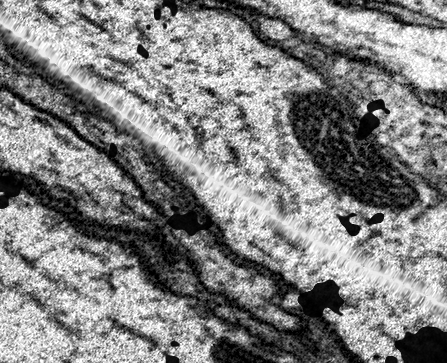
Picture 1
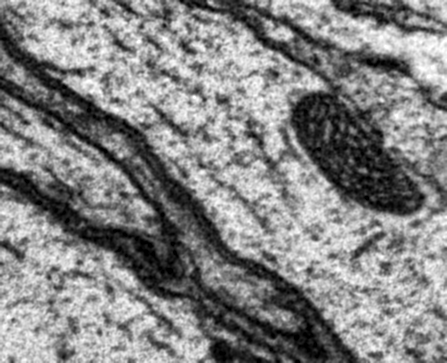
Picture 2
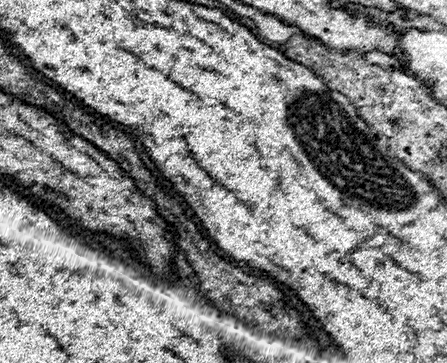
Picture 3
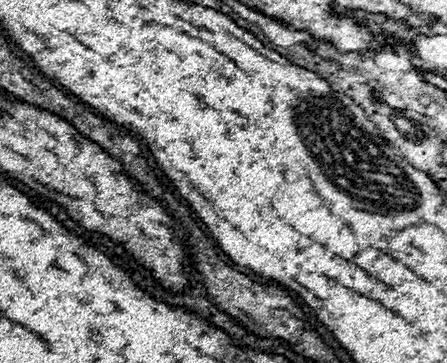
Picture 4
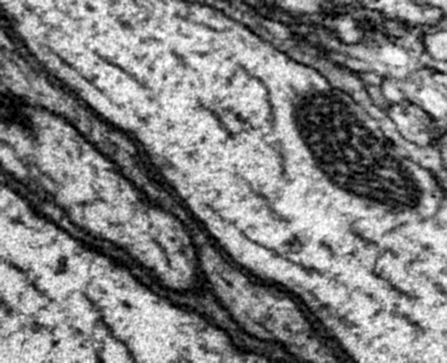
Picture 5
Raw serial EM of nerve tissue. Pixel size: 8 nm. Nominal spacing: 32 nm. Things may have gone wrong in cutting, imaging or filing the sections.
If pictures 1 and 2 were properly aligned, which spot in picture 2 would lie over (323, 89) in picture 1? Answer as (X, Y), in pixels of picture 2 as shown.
(327, 92)

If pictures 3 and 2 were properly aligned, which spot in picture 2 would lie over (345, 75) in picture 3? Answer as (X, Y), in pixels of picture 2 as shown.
(350, 77)

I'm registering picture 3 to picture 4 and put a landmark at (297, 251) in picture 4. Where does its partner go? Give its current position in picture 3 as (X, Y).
(293, 246)

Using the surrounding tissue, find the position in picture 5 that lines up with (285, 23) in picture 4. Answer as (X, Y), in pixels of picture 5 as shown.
(282, 16)

